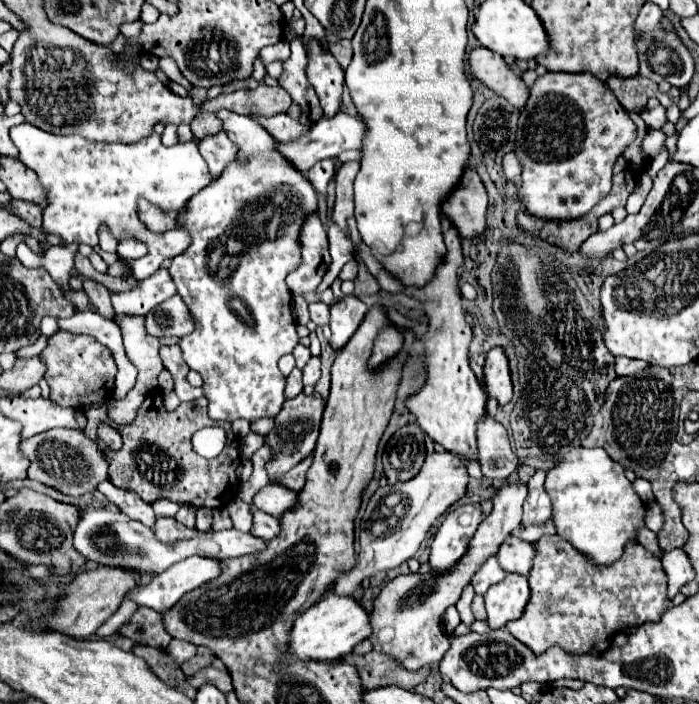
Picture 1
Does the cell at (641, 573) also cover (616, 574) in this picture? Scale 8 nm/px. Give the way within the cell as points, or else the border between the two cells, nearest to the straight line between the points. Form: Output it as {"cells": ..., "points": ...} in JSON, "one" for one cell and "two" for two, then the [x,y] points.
{"cells":"one","points":[[642,574],[632,582]]}

